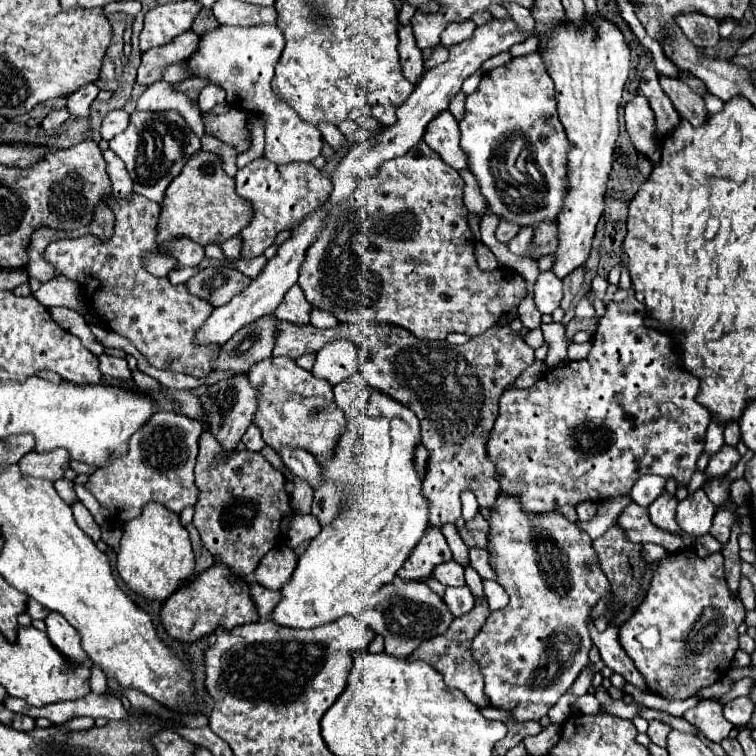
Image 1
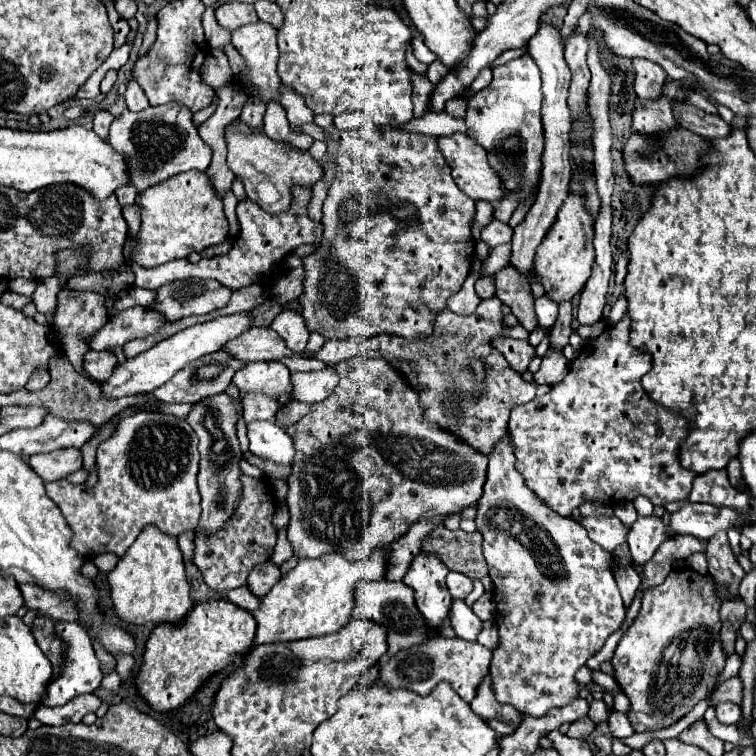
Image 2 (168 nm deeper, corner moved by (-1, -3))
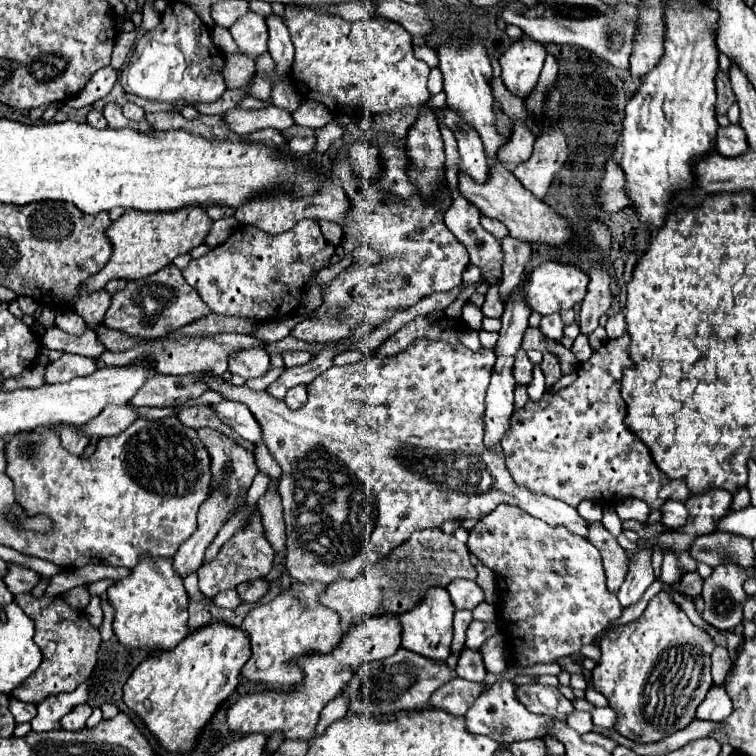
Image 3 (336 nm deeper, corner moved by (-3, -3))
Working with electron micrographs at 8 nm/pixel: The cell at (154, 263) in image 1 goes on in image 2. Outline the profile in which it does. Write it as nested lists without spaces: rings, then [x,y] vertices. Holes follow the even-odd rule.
[[[293,186],[291,190],[291,204],[285,212],[281,214],[269,214],[263,208],[259,208],[259,204],[255,204],[249,198],[239,200],[237,204],[237,218],[241,222],[241,232],[239,238],[235,240],[233,248],[223,254],[223,256],[215,256],[215,258],[203,258],[197,264],[191,264],[189,260],[171,260],[165,266],[155,266],[155,268],[143,268],[137,262],[131,260],[131,252],[137,246],[137,234],[141,228],[141,208],[137,204],[129,204],[123,208],[123,218],[129,224],[129,234],[125,240],[125,248],[123,248],[123,256],[127,266],[131,266],[131,270],[135,272],[135,286],[139,288],[147,288],[147,290],[157,290],[163,284],[169,284],[171,280],[181,280],[181,278],[215,278],[221,284],[229,286],[231,290],[237,290],[241,286],[259,282],[261,278],[277,276],[280,271],[279,262],[283,256],[287,256],[291,250],[295,250],[301,244],[317,244],[321,240],[323,234],[323,224],[315,222],[309,218],[307,214],[307,206],[311,202],[311,186]]]

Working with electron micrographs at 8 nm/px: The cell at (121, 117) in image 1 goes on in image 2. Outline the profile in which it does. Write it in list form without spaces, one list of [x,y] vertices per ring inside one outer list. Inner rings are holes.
[[[97,112],[97,134],[103,134],[103,140],[107,140],[107,136],[109,136],[111,122],[113,122],[111,112]]]

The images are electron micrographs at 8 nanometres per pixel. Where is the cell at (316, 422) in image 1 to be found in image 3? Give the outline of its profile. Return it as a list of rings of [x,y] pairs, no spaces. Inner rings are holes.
[[[245,348],[229,356],[229,372],[245,380],[259,378],[269,370],[269,354],[263,348]]]

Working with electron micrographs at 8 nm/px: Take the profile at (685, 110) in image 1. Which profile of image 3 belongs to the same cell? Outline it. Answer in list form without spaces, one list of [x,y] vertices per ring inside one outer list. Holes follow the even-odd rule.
[[[731,124],[727,128],[719,128],[715,146],[717,146],[715,150],[725,158],[741,156],[741,154],[745,154],[749,150],[747,136],[745,136],[745,132],[743,132],[743,128],[739,124]]]

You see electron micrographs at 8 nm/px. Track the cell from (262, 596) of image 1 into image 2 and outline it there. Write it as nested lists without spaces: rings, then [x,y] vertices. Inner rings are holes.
[[[247,586],[233,588],[231,592],[227,592],[227,600],[231,600],[233,604],[237,604],[237,606],[249,610],[249,612],[253,612],[255,608],[259,608],[259,604],[261,604],[261,600],[255,594],[251,594],[251,590]]]

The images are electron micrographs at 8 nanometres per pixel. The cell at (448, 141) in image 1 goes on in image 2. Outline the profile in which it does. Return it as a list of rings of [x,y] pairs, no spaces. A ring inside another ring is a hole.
[[[463,132],[437,138],[439,152],[453,170],[455,184],[473,200],[501,200],[501,184],[485,160],[485,150]]]

